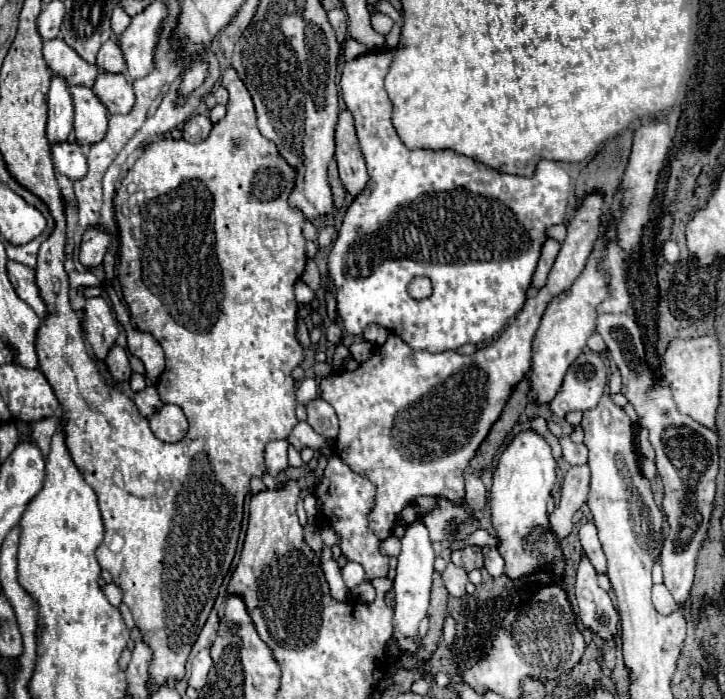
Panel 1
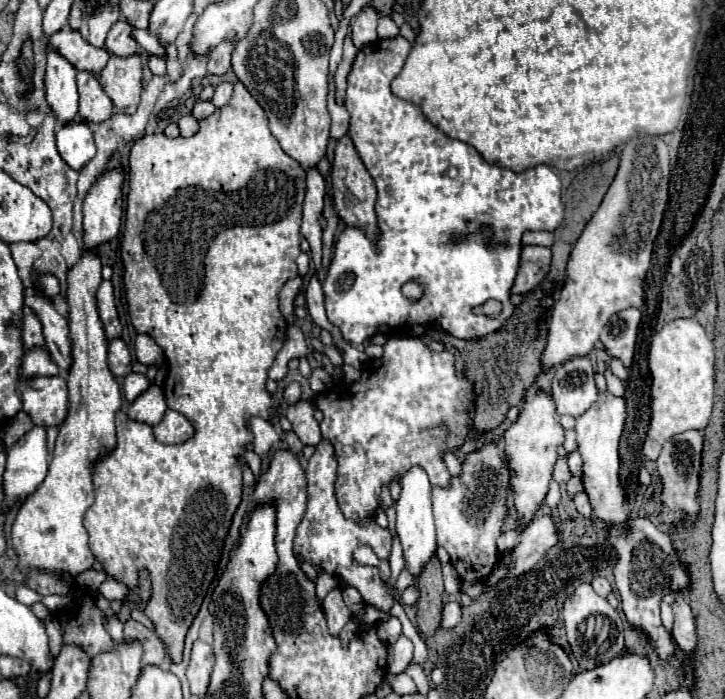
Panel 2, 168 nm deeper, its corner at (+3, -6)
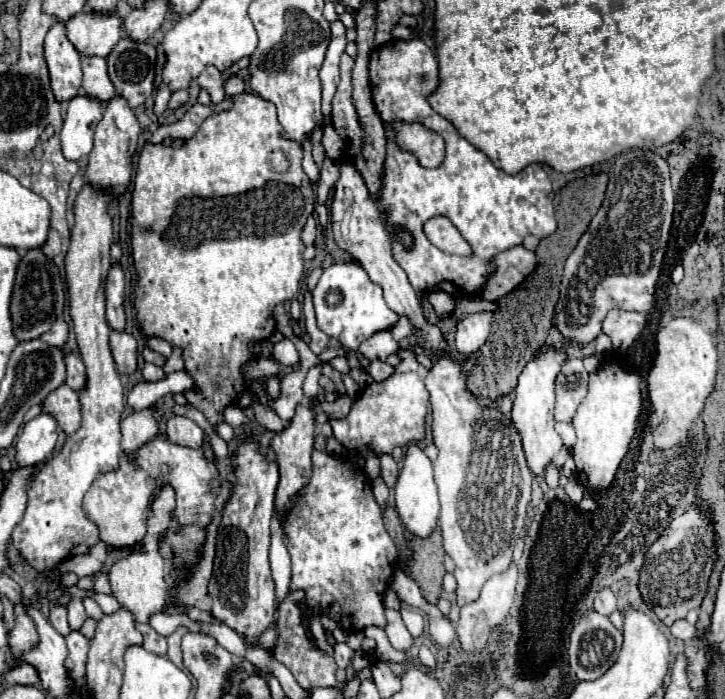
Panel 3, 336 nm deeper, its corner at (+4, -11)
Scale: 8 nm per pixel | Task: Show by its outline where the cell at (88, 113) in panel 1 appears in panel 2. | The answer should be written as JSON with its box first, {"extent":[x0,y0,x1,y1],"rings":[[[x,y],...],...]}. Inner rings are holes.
{"extent":[76,71,114,123],"rings":[[[80,71],[76,75],[76,85],[78,85],[78,95],[80,95],[78,115],[80,119],[84,119],[84,123],[100,123],[112,117],[114,113],[112,101],[102,91],[98,77],[86,71]]]}

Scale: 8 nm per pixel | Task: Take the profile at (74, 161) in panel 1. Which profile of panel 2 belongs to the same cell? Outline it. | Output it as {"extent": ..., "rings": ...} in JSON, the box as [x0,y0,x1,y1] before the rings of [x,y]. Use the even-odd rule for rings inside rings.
{"extent":[56,121,96,171],"rings":[[[82,121],[56,125],[56,147],[60,157],[74,171],[80,171],[80,167],[84,167],[84,163],[88,163],[96,153],[92,131]]]}

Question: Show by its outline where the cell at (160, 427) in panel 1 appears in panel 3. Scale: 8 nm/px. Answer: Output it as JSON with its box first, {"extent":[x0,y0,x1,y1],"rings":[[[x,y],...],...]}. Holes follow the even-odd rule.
{"extent":[167,416,205,448],"rings":[[[173,416],[167,422],[167,438],[179,446],[187,448],[201,448],[205,442],[203,430],[185,416]]]}

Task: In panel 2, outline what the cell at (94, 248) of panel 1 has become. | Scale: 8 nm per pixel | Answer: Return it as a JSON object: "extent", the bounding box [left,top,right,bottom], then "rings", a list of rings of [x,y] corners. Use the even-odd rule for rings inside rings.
{"extent":[84,169,124,251],"rings":[[[116,169],[112,173],[104,173],[98,177],[94,187],[84,199],[84,247],[86,251],[94,251],[98,245],[112,241],[120,233],[122,223],[122,181],[124,175]]]}

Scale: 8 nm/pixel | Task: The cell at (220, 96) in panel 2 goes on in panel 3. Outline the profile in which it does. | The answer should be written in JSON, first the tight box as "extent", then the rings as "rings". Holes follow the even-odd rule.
{"extent":[225,76,247,96],"rings":[[[235,76],[235,78],[231,78],[231,80],[225,84],[225,94],[229,94],[229,96],[235,96],[235,94],[241,94],[241,92],[245,92],[245,88],[247,88],[245,80],[243,80],[243,78],[239,78],[239,76]]]}

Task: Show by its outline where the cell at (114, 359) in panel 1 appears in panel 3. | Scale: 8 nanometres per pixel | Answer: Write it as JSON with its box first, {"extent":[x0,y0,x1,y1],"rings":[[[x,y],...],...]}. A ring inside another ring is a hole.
{"extent":[109,330,139,374],"rings":[[[111,330],[109,344],[111,344],[111,352],[115,358],[117,370],[121,374],[133,374],[137,370],[137,358],[139,358],[137,340],[127,332]]]}

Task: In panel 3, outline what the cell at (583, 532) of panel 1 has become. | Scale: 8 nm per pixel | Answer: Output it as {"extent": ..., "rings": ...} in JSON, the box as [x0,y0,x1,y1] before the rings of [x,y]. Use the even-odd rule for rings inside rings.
{"extent":[593,588,617,616],"rings":[[[603,588],[597,594],[597,598],[595,598],[593,610],[599,612],[599,614],[603,614],[603,616],[611,616],[617,610],[617,598],[615,598],[615,594],[609,588]]]}

